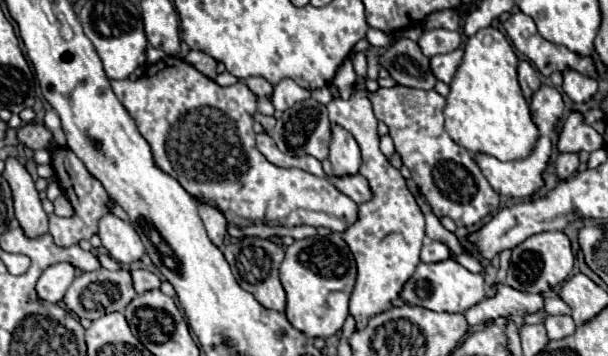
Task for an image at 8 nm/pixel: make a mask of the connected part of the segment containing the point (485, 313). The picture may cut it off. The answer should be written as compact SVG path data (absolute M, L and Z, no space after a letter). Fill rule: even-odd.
M495 284L495 294L487 296L477 306L471 306L465 312L465 318L469 326L473 326L499 316L503 318L515 316L515 314L525 316L525 314L537 312L539 308L543 308L541 294L525 294L521 290L513 290L507 284Z

